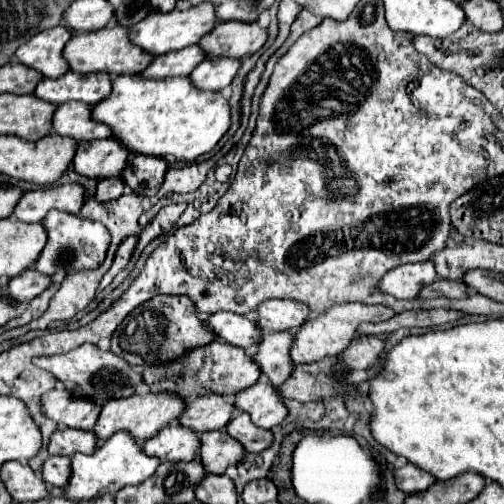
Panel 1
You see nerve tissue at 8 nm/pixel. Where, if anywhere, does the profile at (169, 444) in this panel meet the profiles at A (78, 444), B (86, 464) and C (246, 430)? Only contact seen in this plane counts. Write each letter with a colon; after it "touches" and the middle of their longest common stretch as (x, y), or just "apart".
A: apart
B: touches (150, 454)
C: apart

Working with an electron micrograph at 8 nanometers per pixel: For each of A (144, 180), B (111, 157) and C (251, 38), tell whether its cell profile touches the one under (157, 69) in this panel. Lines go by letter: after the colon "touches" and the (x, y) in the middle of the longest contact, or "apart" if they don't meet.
A: apart
B: apart
C: touches (202, 49)

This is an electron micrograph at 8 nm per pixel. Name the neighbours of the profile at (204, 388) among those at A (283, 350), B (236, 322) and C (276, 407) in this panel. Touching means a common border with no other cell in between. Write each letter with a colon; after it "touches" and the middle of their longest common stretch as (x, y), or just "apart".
A: touches (257, 362)
B: touches (234, 345)
C: touches (244, 388)

